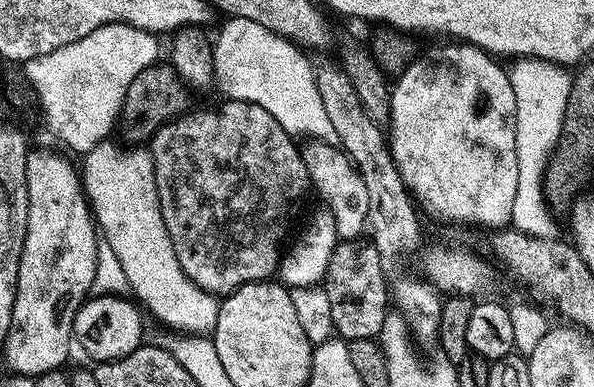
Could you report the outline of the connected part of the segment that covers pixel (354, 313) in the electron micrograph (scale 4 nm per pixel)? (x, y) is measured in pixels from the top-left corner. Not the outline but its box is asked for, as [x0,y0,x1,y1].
[321,240,389,340]

